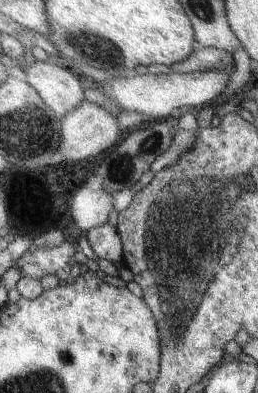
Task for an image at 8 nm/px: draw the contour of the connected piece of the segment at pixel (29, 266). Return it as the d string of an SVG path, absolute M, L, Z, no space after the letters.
M64 241L60 247L54 249L42 247L34 253L26 253L16 265L20 265L24 277L42 279L44 275L56 275L64 283L70 275L76 275L76 267L70 267L74 253L76 245Z

